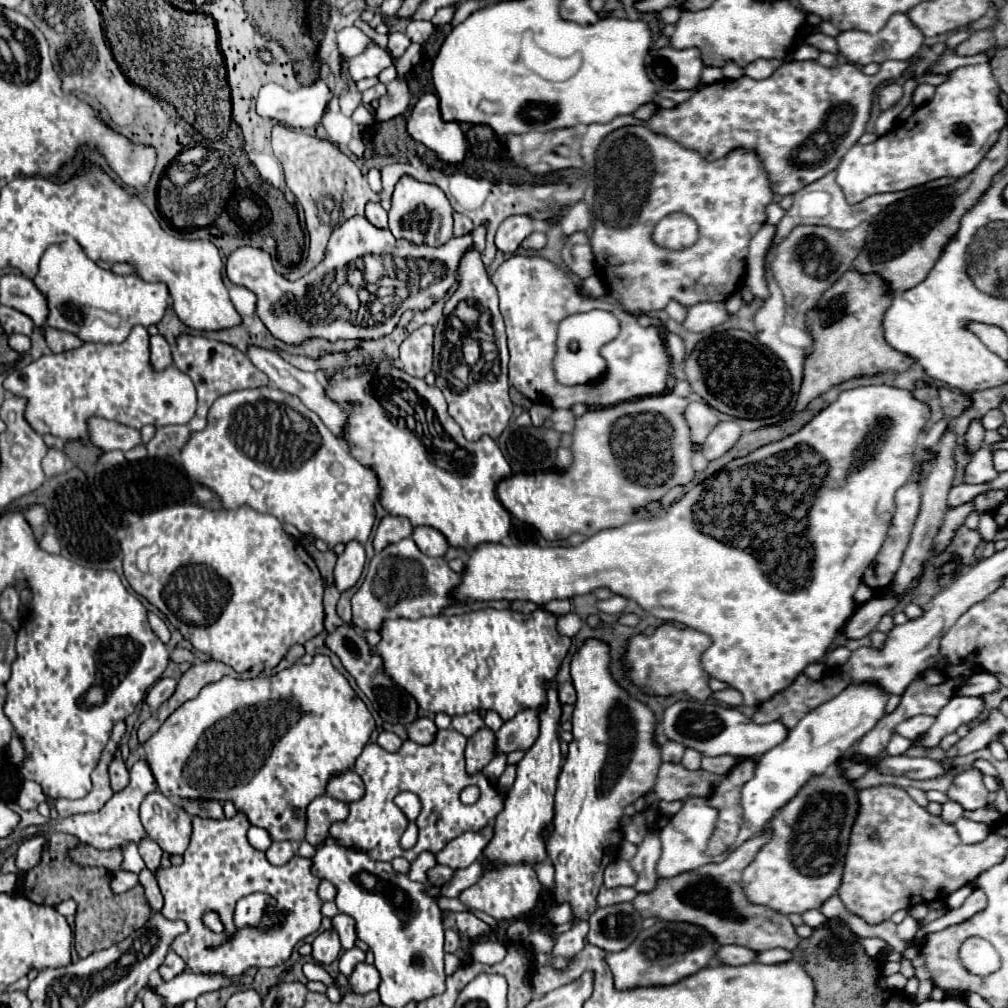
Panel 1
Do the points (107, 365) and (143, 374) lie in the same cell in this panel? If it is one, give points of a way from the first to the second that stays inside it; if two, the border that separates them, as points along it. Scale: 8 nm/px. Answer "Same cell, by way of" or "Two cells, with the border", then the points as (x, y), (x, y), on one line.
Same cell, by way of (142, 365)

